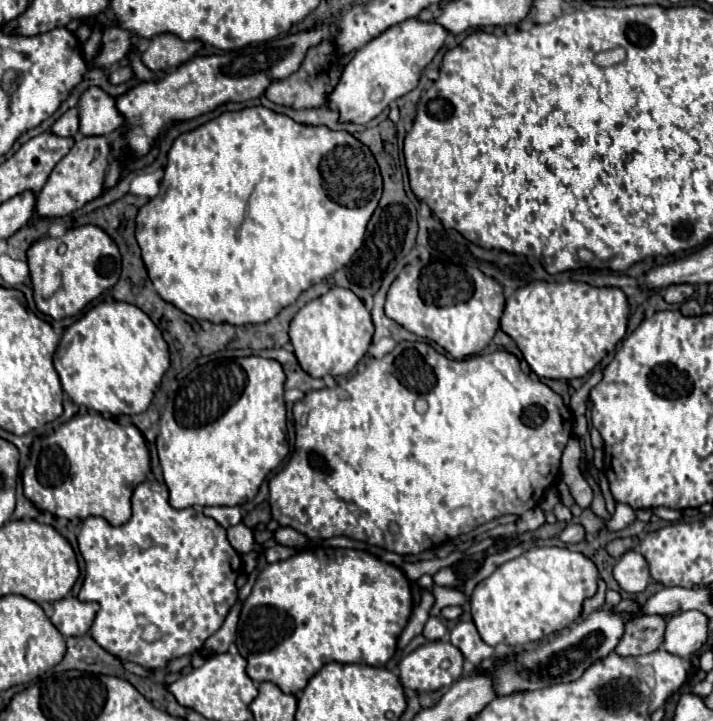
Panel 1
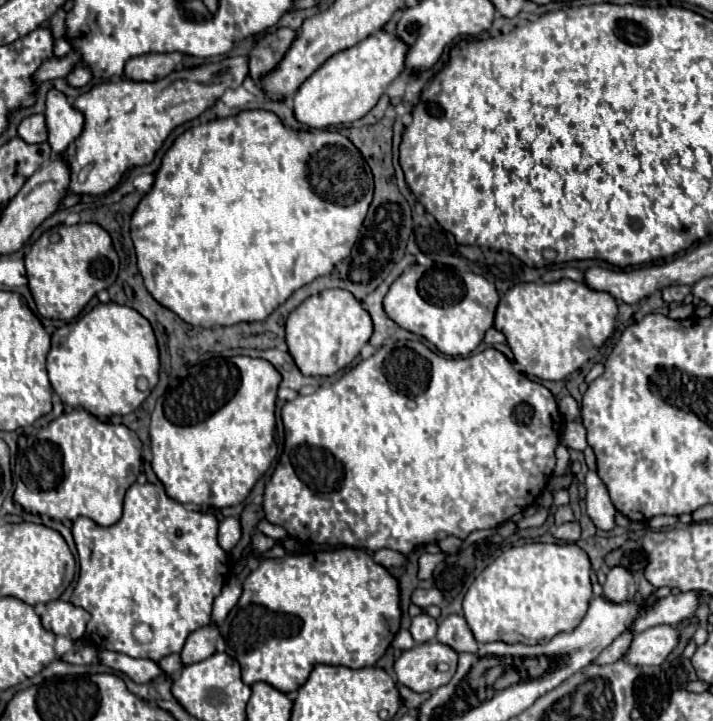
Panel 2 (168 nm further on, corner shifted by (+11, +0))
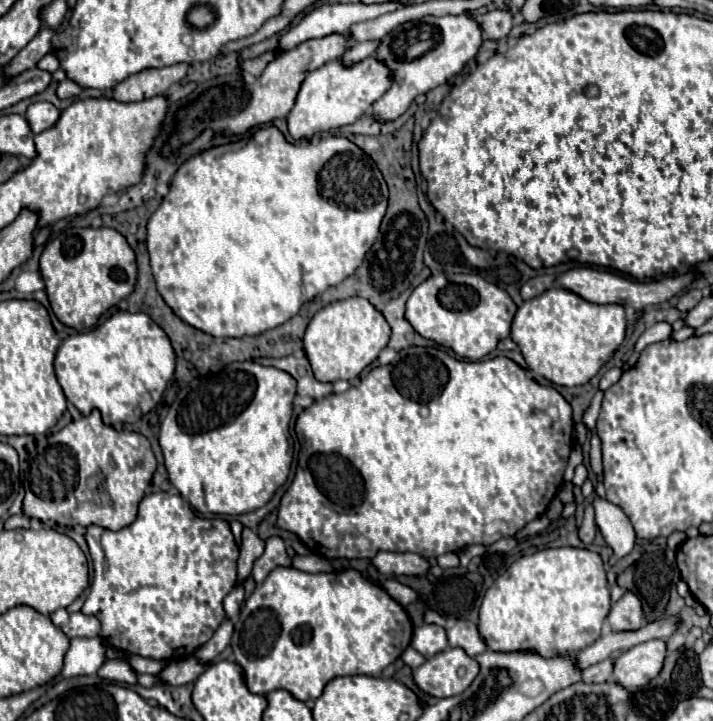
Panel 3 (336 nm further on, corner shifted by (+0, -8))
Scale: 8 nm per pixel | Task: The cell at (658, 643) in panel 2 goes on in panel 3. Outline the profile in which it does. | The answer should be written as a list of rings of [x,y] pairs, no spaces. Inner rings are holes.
[[[652,639],[632,647],[616,659],[614,681],[628,687],[630,692],[637,687],[644,687],[662,671],[666,651],[666,641],[662,639]]]

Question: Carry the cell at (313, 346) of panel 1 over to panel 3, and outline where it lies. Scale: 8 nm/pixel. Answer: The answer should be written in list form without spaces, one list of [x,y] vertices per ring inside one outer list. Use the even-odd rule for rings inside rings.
[[[348,297],[342,301],[332,301],[310,319],[304,333],[304,353],[318,381],[350,381],[358,377],[362,369],[366,369],[378,357],[378,353],[386,347],[388,339],[390,327],[384,315],[366,299]]]

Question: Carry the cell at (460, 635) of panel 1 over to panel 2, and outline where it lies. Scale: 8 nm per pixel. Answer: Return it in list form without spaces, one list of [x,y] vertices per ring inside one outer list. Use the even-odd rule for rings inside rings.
[[[447,615],[439,623],[437,641],[449,645],[457,653],[465,653],[465,651],[475,653],[477,647],[479,647],[473,633],[469,631],[469,627],[467,627],[467,623],[465,623],[465,619],[461,615]]]

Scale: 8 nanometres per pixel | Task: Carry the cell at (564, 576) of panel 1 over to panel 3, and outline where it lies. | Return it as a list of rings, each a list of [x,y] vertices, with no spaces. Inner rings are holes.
[[[576,547],[544,549],[514,561],[486,591],[480,605],[478,631],[492,651],[526,651],[534,649],[544,657],[580,651],[600,637],[602,623],[610,611],[610,591],[606,585],[604,565],[598,553]]]

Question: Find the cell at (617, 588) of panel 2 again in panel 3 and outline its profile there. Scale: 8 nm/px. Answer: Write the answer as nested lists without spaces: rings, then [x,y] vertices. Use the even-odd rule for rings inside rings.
[[[626,591],[616,603],[612,603],[608,621],[616,631],[640,629],[644,625],[644,611],[640,599],[632,591]]]

